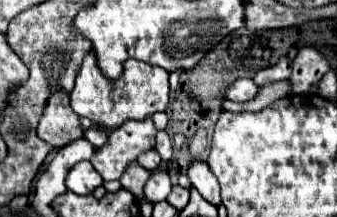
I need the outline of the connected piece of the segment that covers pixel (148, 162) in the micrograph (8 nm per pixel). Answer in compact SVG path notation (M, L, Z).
M151 149L141 153L137 158L137 162L145 169L153 171L160 166L161 157L155 149Z

